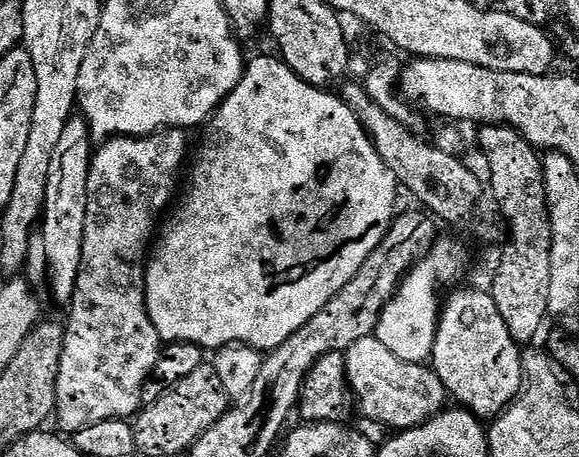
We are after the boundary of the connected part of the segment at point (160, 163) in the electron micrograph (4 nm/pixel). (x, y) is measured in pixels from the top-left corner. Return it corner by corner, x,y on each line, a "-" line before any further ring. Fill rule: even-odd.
172,128
158,134
149,134
145,138
116,136
106,139
100,145
103,147
94,151
89,176
91,202
85,216
83,267
69,307
71,326
69,322
69,328
63,331
63,351
55,393
54,417
59,418
58,429
64,435
73,436
79,430
101,424
105,420
127,420
138,415
143,388
159,365
159,356
165,343
157,328
153,328
153,320
147,311
147,264
157,227
176,201
175,189
181,186
179,169
183,161
185,166
189,158
187,134
186,129

